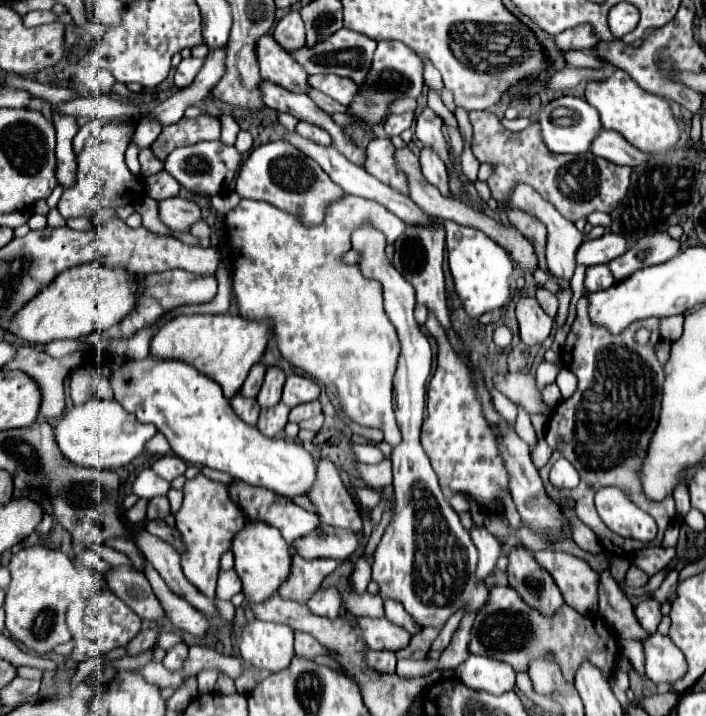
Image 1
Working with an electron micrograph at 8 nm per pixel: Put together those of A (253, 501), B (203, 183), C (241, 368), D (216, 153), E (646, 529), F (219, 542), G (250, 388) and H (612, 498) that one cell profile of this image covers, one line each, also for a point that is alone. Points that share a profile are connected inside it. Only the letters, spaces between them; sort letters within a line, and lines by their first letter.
A
B D
C
E H
F
G

